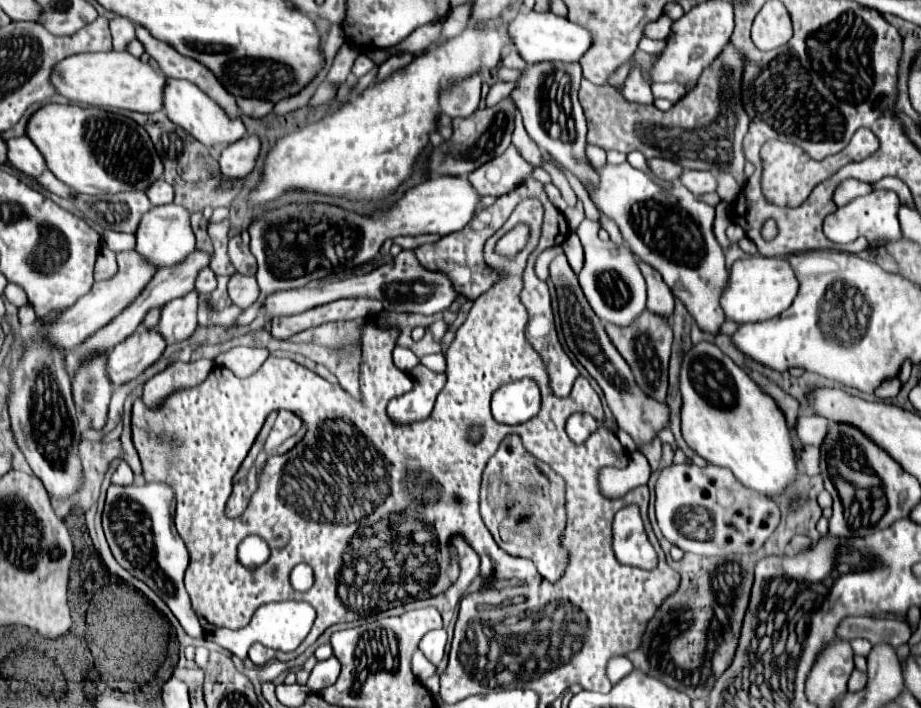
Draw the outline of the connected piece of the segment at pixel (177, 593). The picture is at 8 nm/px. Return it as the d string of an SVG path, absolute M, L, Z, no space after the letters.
M164 483L144 485L110 485L102 515L104 533L116 561L134 577L144 581L174 613L182 629L190 637L202 637L202 627L190 607L190 597L184 589L184 571L188 567L188 551L178 533L174 533L172 507L176 505L174 489Z

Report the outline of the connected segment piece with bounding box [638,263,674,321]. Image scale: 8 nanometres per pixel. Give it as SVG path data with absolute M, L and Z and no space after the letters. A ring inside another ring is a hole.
M640 263L638 267L648 285L648 311L670 321L672 313L674 313L674 295L670 291L670 287L664 283L660 273L656 269L652 269L650 265Z

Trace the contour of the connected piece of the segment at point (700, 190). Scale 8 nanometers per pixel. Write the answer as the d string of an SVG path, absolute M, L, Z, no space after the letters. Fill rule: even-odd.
M686 169L682 173L680 181L682 181L682 185L688 185L688 189L692 189L692 193L696 193L696 195L714 193L718 189L716 177L708 171L690 171L690 169Z

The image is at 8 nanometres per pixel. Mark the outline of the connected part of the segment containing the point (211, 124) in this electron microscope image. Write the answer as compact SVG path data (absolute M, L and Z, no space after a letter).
M168 79L168 89L164 89L164 113L168 119L182 129L186 129L194 139L198 139L208 149L220 149L224 145L232 145L246 135L246 127L240 117L230 117L214 99L210 99L202 89L192 85L190 81Z

